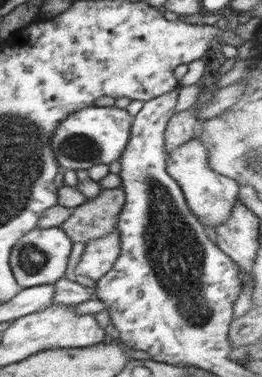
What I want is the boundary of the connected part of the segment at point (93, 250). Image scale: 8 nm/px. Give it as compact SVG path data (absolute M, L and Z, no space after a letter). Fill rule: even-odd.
M117 226L113 232L90 240L85 244L83 253L74 270L77 276L87 276L91 280L98 281L109 269L119 256L120 236Z

